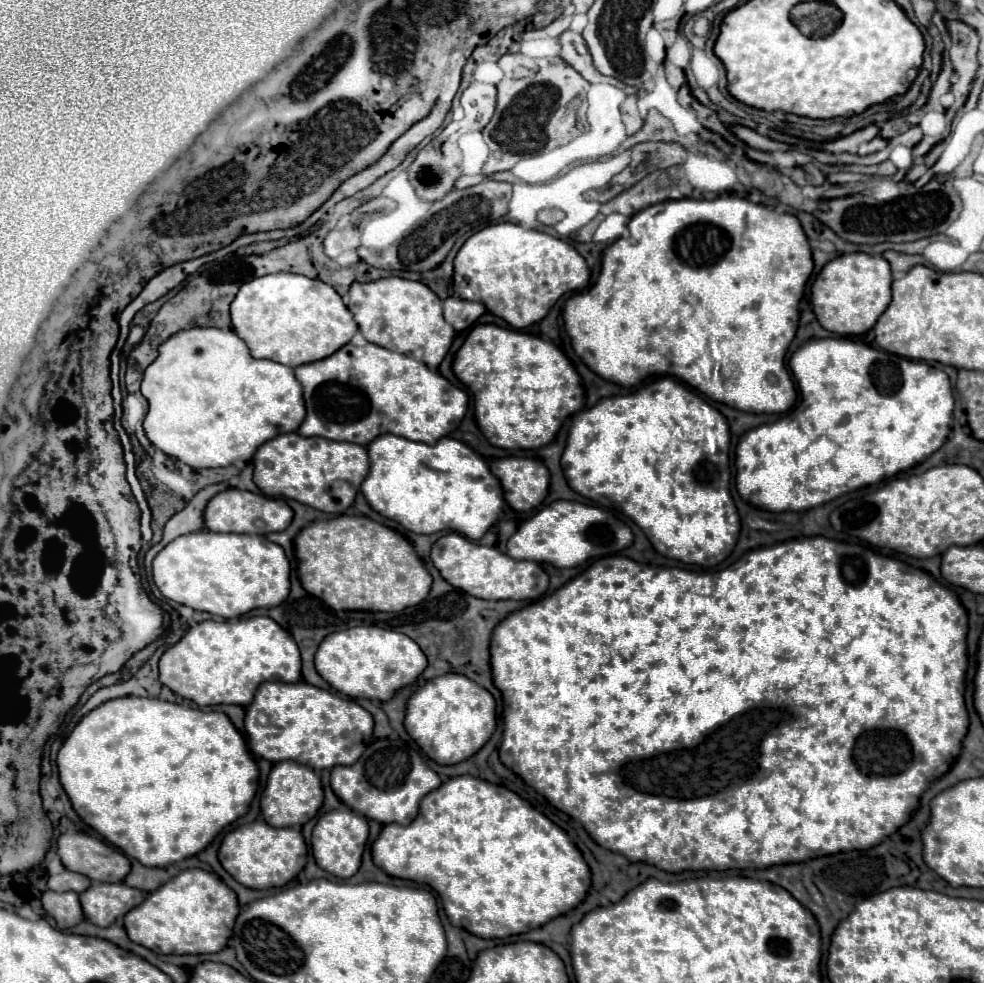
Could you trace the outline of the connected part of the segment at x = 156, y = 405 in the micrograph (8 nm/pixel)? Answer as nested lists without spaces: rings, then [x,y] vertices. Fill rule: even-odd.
[[[190,328],[170,336],[158,348],[158,358],[144,372],[142,394],[150,404],[144,420],[150,442],[192,468],[220,468],[230,466],[234,460],[248,462],[260,444],[278,434],[296,432],[306,416],[294,370],[272,360],[252,358],[246,342],[236,332],[220,328]]]

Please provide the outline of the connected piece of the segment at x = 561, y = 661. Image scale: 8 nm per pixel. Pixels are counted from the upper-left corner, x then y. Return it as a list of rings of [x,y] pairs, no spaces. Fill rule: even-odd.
[[[812,536],[796,538],[756,548],[743,555],[738,561],[718,572],[686,572],[678,568],[662,568],[662,566],[648,566],[638,564],[624,556],[612,556],[612,558],[600,558],[596,560],[588,570],[584,570],[580,576],[572,578],[568,584],[558,588],[554,594],[528,604],[512,614],[508,614],[492,634],[490,644],[490,666],[492,666],[492,678],[494,686],[502,692],[504,698],[504,736],[500,744],[500,760],[504,766],[508,766],[512,772],[516,772],[528,786],[532,786],[536,792],[540,792],[552,806],[566,812],[568,816],[582,822],[586,832],[598,842],[600,846],[618,852],[634,862],[646,862],[666,872],[682,872],[682,870],[748,870],[748,868],[770,868],[776,864],[792,864],[792,862],[804,862],[828,854],[838,852],[850,852],[850,850],[868,850],[882,842],[888,834],[896,832],[904,822],[910,820],[912,810],[920,804],[920,794],[928,788],[928,782],[934,778],[946,774],[950,770],[950,762],[954,762],[960,756],[962,740],[968,732],[968,712],[964,706],[964,674],[966,674],[966,634],[968,634],[968,614],[960,602],[960,598],[950,592],[947,587],[935,581],[928,572],[908,566],[906,562],[898,558],[888,558],[882,554],[876,554],[868,546],[860,544],[846,544],[838,540],[824,538],[824,536]],[[748,752],[760,752],[756,774],[748,774],[742,782],[742,772],[748,768]]]

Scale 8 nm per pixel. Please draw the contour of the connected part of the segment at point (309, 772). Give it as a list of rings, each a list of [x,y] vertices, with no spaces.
[[[278,762],[274,764],[266,788],[260,796],[260,808],[262,816],[270,826],[302,826],[308,820],[312,820],[318,810],[322,808],[324,802],[324,792],[320,778],[316,772],[308,766],[302,766],[298,762]]]

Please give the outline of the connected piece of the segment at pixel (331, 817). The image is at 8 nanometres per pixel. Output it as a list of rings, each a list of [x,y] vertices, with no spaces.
[[[332,810],[318,820],[312,832],[312,852],[314,852],[316,864],[338,878],[350,878],[358,872],[362,864],[366,840],[368,840],[368,822],[362,816],[350,810],[348,812]]]

